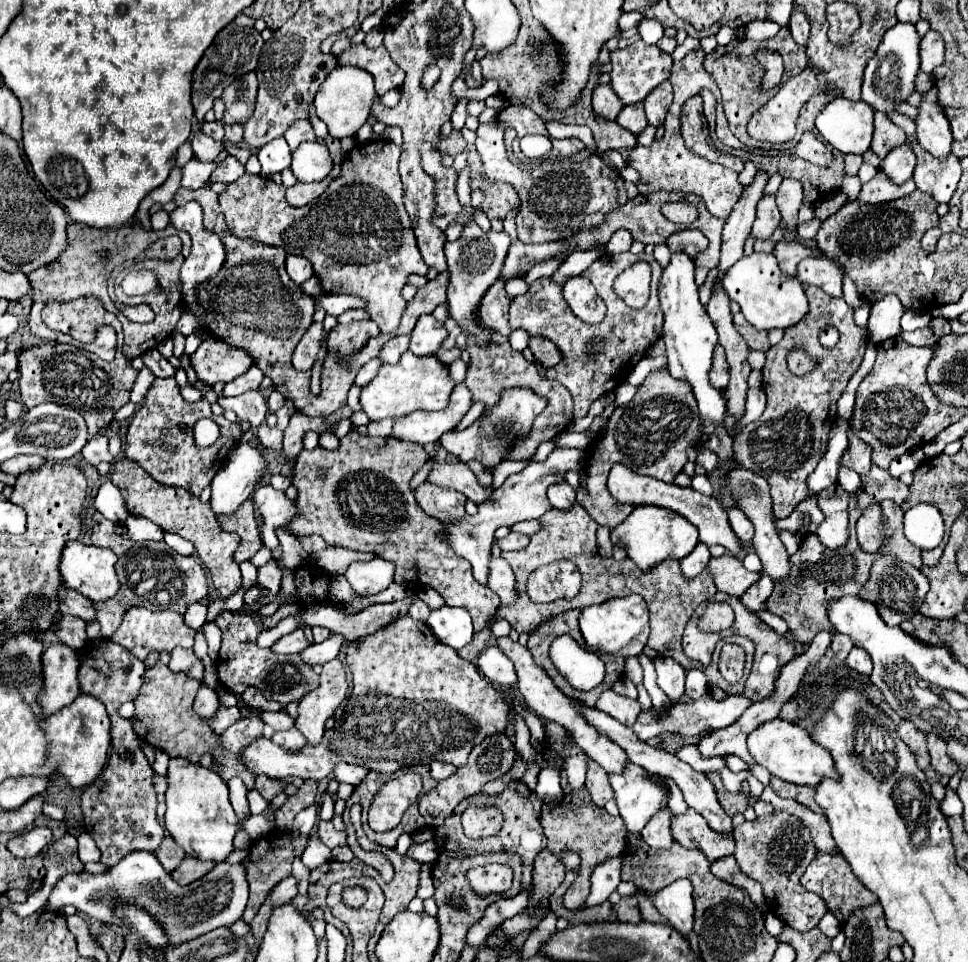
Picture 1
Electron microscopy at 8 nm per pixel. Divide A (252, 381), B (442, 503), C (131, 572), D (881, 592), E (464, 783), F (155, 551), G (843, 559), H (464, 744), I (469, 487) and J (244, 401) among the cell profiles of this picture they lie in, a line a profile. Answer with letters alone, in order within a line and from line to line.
A
B
C F
D
E
G
H
I
J

